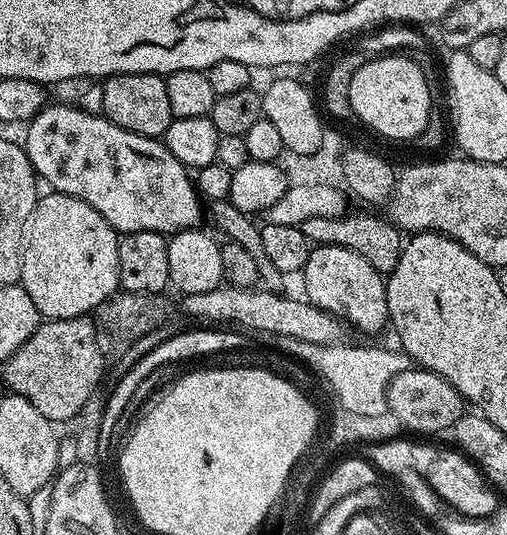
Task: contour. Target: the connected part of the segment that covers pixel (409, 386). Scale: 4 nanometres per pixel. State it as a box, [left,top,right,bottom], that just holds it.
[386,368,467,436]

